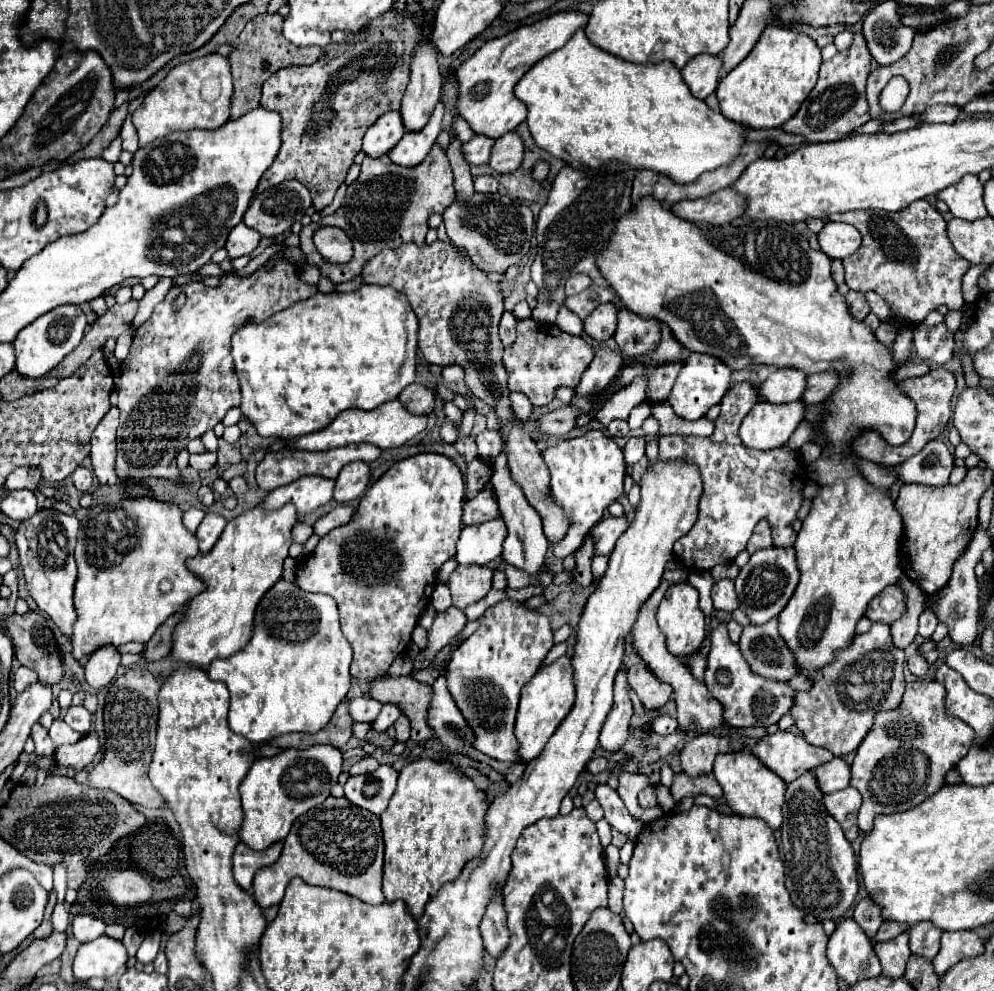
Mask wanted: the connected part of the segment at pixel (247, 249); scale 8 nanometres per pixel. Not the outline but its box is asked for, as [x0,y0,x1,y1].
[226,222,260,258]

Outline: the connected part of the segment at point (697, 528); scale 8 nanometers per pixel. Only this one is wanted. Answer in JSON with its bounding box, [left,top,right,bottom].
[660,382,806,570]

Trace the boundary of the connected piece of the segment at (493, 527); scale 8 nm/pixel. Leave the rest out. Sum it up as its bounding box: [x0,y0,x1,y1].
[454,518,506,566]

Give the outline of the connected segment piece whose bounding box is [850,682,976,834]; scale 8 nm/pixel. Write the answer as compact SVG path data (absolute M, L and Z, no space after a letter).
M912 682L906 684L898 708L882 710L874 716L874 726L864 736L850 766L850 784L862 794L860 832L868 834L872 830L876 814L892 814L922 804L944 786L946 772L968 754L976 734L960 718L948 716L944 702L944 684Z

